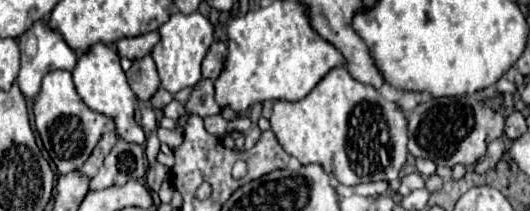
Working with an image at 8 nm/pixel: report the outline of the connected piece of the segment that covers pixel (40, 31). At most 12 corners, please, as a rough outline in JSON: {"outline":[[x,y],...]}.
{"outline":[[47,24],[21,38],[17,84],[35,98],[41,78],[73,70],[77,54]]}

